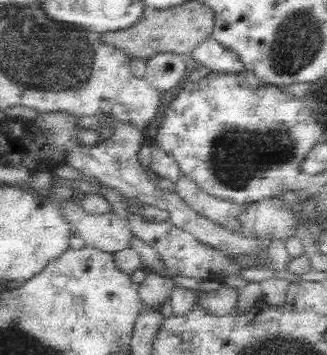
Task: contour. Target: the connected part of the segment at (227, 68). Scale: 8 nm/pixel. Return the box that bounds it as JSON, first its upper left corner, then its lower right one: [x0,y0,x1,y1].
[187,37,243,74]

